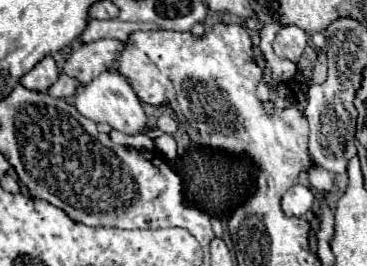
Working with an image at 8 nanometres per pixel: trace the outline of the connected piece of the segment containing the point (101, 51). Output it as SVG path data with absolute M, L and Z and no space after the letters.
M97 40L79 46L71 52L63 66L63 74L79 80L81 86L89 84L103 70L109 70L113 60L117 58L123 42L119 40Z

